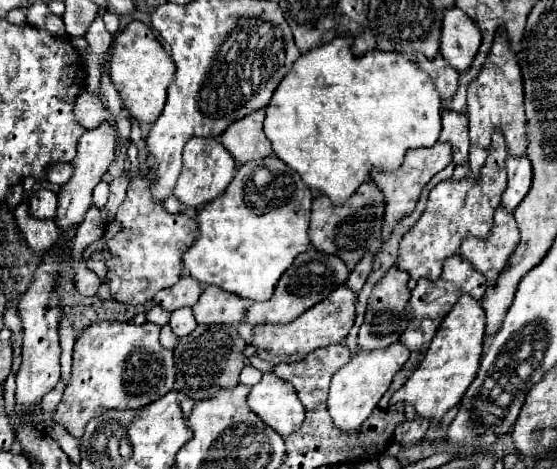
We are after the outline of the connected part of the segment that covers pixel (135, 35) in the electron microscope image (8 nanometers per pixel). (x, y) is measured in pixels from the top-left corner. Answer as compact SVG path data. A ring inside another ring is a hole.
M139 21L127 25L127 29L117 37L113 45L113 59L109 69L111 81L123 101L123 107L129 109L131 117L139 123L155 123L161 115L167 99L167 85L175 75L173 59L163 51L161 43L155 39L149 27Z

